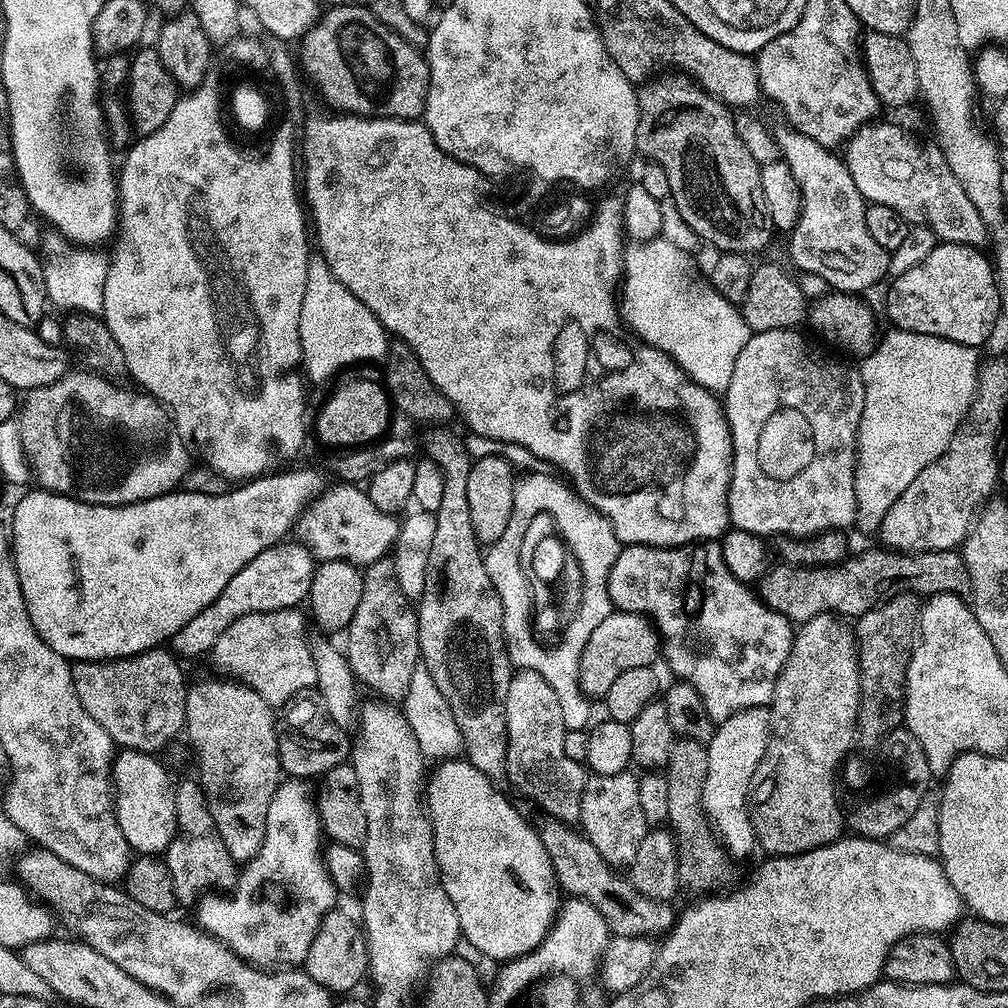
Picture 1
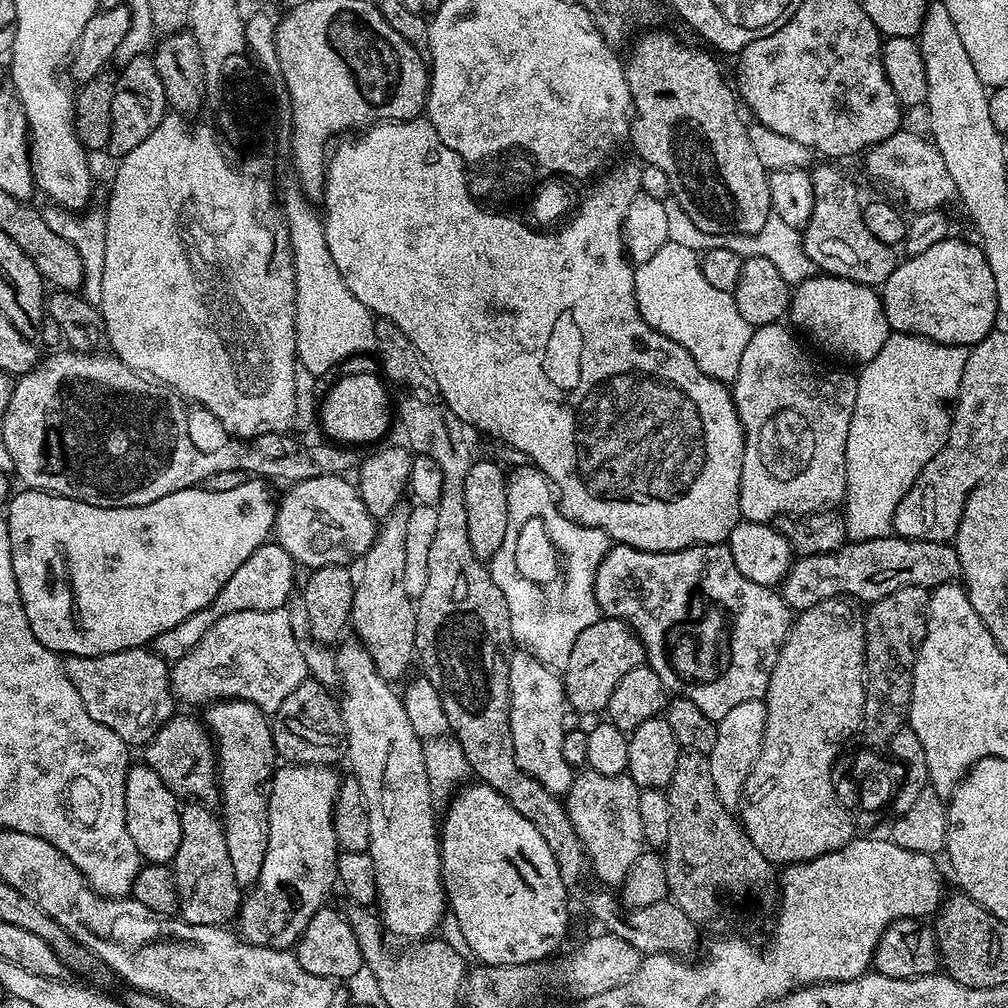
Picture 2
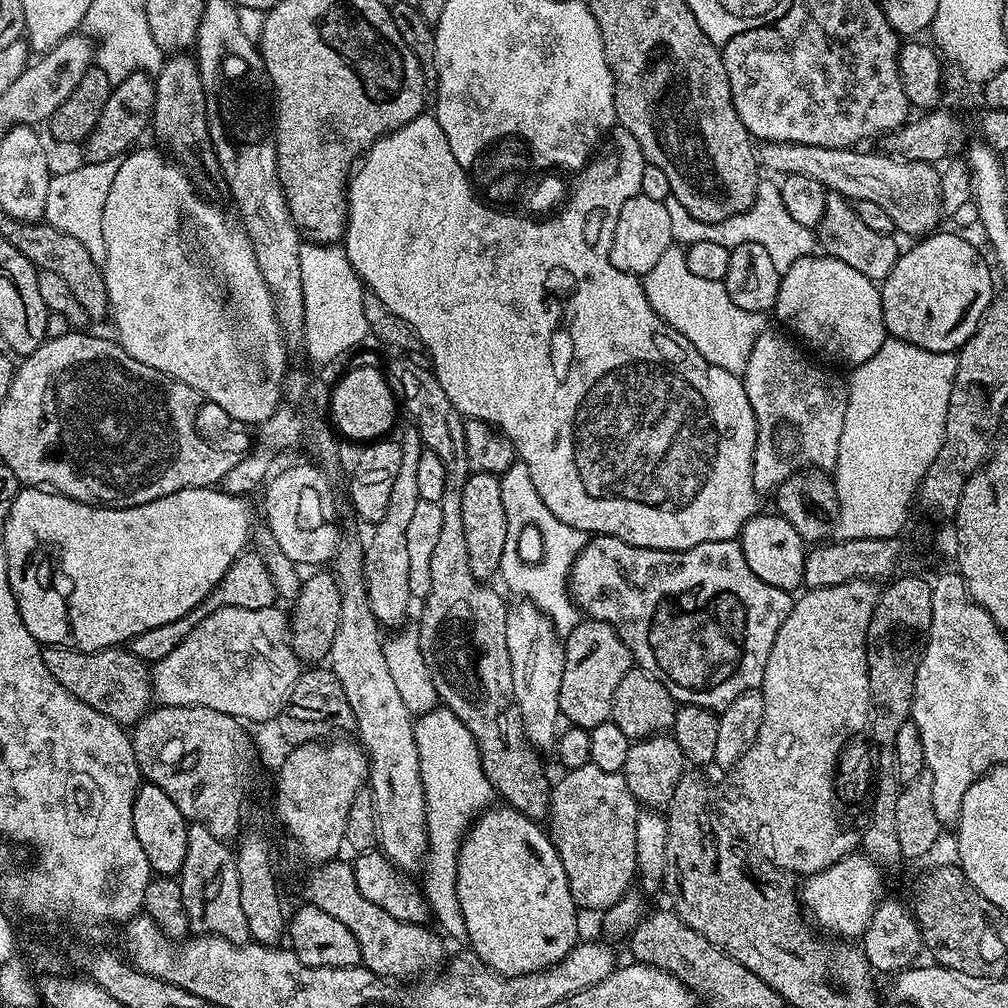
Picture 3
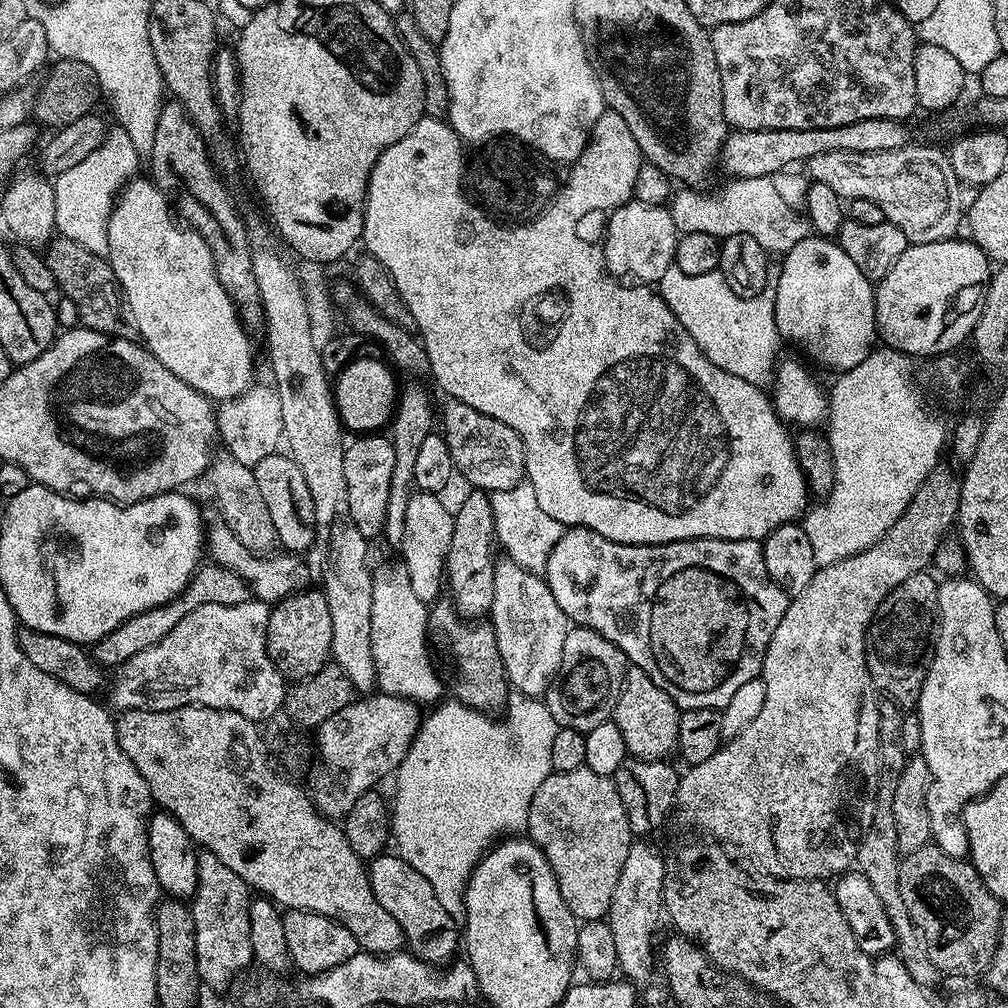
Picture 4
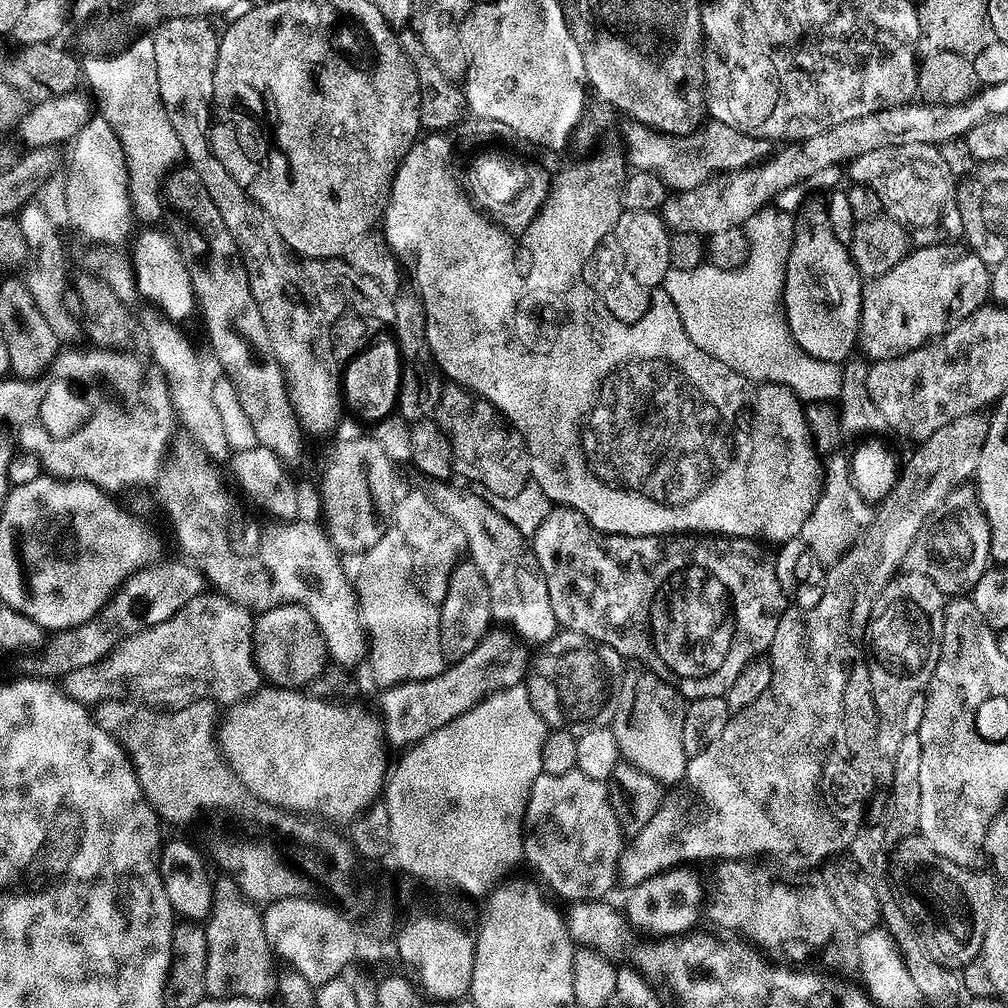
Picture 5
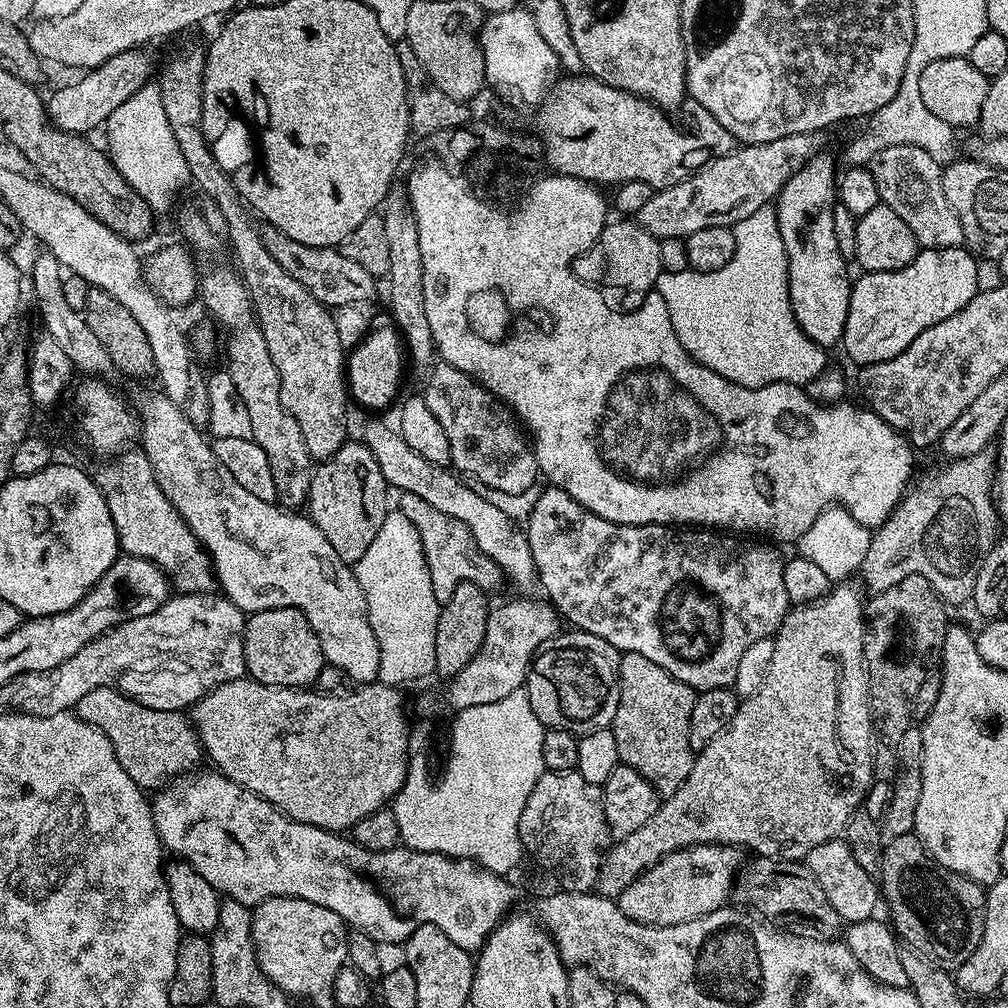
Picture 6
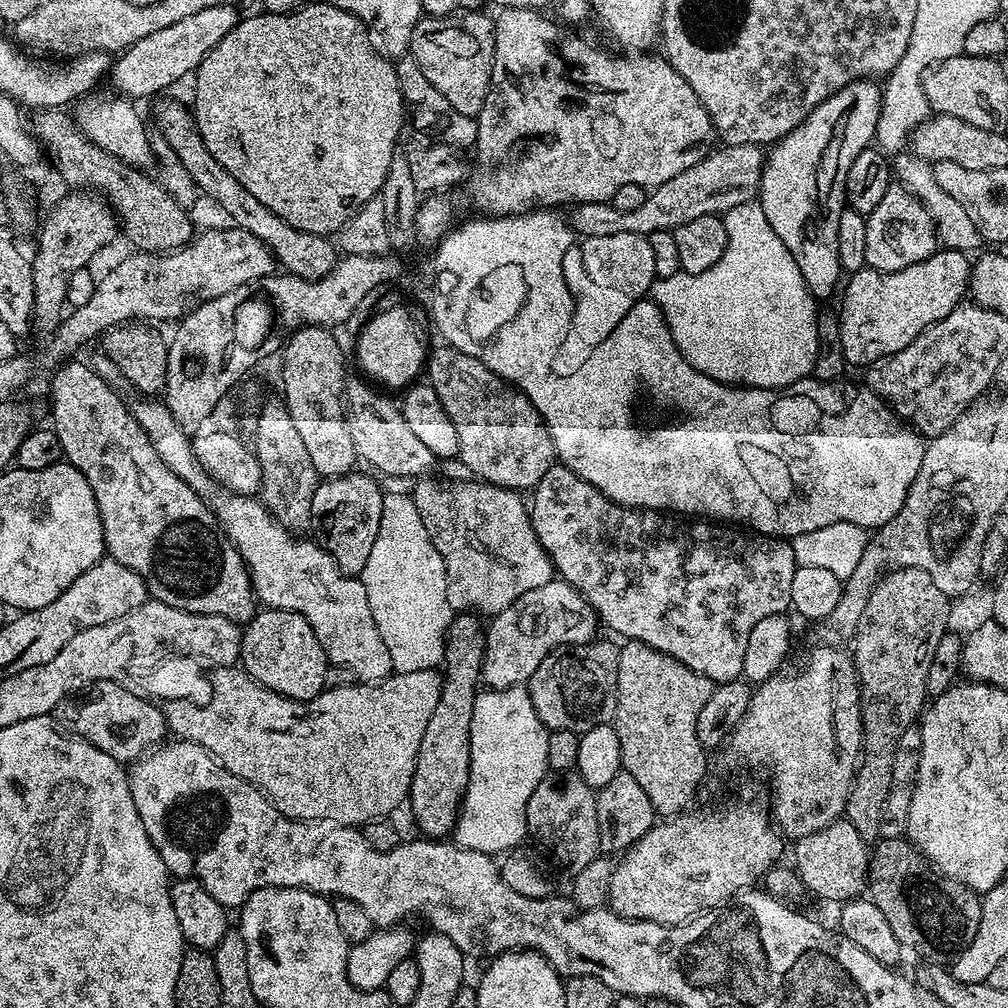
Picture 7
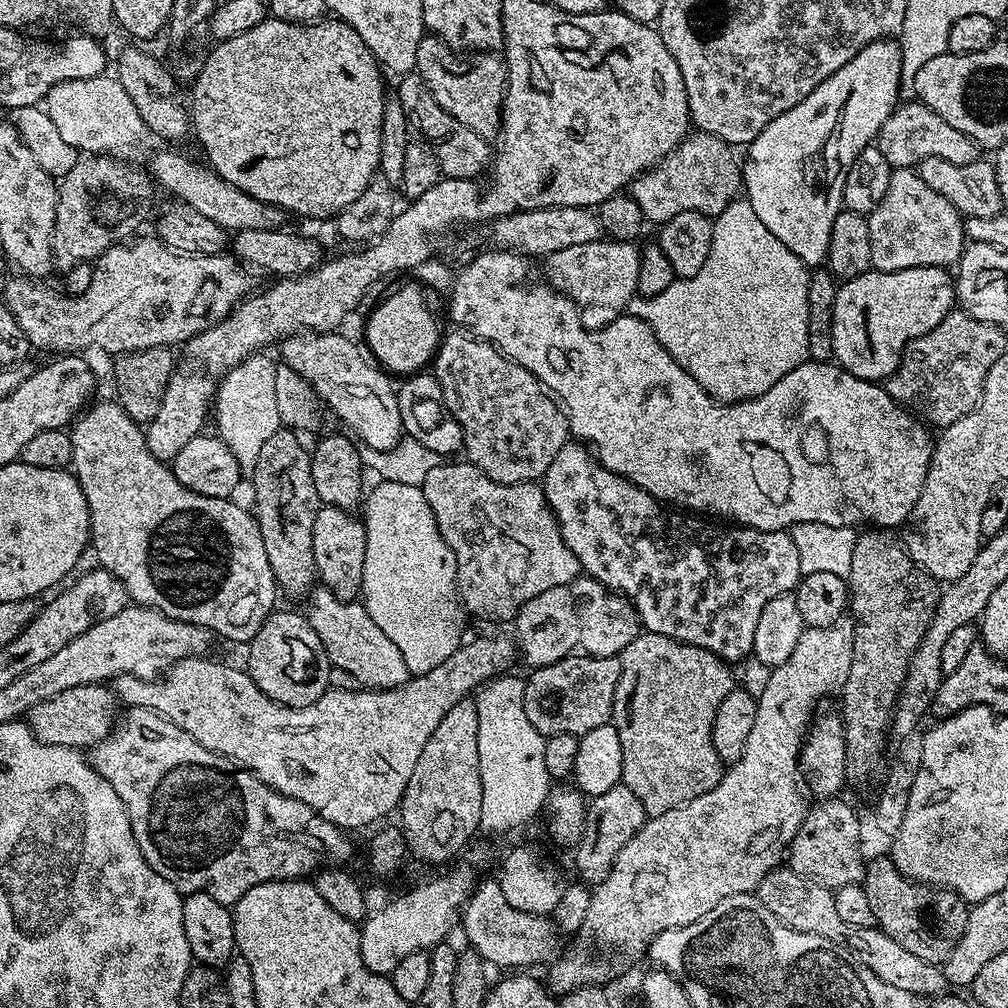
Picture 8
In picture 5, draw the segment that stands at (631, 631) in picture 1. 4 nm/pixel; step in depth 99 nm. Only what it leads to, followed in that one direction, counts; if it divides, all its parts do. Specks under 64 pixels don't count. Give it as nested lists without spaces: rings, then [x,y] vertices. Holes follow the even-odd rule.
[[[557,631],[553,640],[539,649],[526,672],[526,687],[534,710],[541,716],[549,729],[565,728],[577,734],[595,728],[609,727],[618,710],[620,683],[626,671],[625,657],[620,656],[610,646],[597,640],[586,638],[577,632]]]

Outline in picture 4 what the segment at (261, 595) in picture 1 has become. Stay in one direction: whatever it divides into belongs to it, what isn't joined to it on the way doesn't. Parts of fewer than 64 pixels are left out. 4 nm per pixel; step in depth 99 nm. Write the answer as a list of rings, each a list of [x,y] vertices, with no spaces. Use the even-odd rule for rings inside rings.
[[[215,562],[201,563],[200,567],[196,569],[196,573],[192,575],[192,581],[186,585],[184,591],[175,600],[146,610],[142,614],[122,622],[117,628],[110,630],[110,634],[106,634],[106,638],[91,645],[90,654],[96,663],[105,669],[115,669],[117,666],[125,664],[130,658],[134,658],[134,654],[142,654],[142,650],[162,642],[162,638],[166,638],[166,634],[170,634],[170,630],[174,630],[174,626],[178,626],[178,622],[182,622],[182,618],[186,618],[186,614],[190,614],[190,610],[198,610],[198,606],[207,604],[234,606],[238,602],[246,602],[249,599],[248,583],[234,570]]]

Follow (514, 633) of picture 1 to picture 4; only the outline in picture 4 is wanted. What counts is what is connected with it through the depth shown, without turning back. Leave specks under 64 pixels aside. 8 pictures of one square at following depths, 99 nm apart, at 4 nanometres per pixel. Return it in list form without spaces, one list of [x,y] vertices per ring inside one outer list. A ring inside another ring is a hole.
[[[521,482],[510,490],[498,490],[491,493],[492,509],[496,519],[495,539],[505,548],[507,559],[518,566],[528,568],[537,574],[543,573],[548,564],[550,552],[558,542],[558,538],[566,530],[565,525],[558,523],[546,510],[542,510],[538,498],[534,495],[534,486]]]

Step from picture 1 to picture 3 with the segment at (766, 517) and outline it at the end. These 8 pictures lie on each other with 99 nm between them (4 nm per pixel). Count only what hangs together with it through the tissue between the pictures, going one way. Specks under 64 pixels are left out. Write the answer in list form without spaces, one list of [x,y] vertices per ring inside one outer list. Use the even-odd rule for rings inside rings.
[[[771,330],[761,332],[742,373],[746,398],[750,398],[756,419],[752,481],[760,494],[771,493],[801,470],[835,469],[838,442],[842,442],[842,422],[846,422],[848,389],[845,381],[823,372],[819,363],[809,359],[784,336]]]

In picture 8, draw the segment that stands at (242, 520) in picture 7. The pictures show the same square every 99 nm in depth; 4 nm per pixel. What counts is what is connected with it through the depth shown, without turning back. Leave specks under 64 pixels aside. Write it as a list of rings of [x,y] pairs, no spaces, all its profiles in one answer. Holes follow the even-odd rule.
[[[323,586],[313,587],[308,602],[308,621],[326,650],[331,667],[350,670],[350,674],[354,674],[360,685],[368,690],[397,688],[410,679],[406,661],[402,659],[398,646],[394,646],[394,642],[390,642],[390,638],[378,630],[378,622],[370,618],[363,603],[338,598]]]

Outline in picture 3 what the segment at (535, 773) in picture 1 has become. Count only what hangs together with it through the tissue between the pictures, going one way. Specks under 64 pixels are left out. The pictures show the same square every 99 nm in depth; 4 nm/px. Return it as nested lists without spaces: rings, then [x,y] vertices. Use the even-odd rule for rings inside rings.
[[[516,602],[508,609],[506,618],[506,650],[510,650],[510,670],[514,678],[514,694],[520,717],[524,723],[524,734],[528,743],[537,750],[551,749],[558,735],[556,720],[561,719],[560,691],[562,690],[562,670],[564,669],[564,645],[561,637],[557,636],[555,628],[547,616],[531,602]]]

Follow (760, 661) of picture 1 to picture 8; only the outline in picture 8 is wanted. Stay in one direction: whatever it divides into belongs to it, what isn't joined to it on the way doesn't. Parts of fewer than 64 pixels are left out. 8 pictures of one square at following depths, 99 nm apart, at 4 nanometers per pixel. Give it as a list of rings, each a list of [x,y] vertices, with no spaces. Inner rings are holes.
[[[569,442],[562,446],[562,450],[558,450],[554,462],[550,462],[550,470],[546,470],[546,474],[542,478],[542,487],[546,494],[546,502],[552,507],[552,512],[556,516],[562,538],[566,542],[566,546],[570,546],[574,558],[578,558],[583,575],[590,576],[599,584],[605,584],[613,592],[625,596],[636,607],[636,617],[639,618],[645,632],[662,634],[666,638],[674,638],[678,642],[705,648],[713,652],[715,656],[719,656],[721,660],[743,662],[752,656],[754,630],[758,627],[758,614],[762,614],[766,602],[770,602],[770,598],[778,598],[791,593],[800,583],[802,573],[798,566],[798,549],[794,547],[791,535],[787,531],[767,532],[757,528],[725,526],[723,523],[713,522],[711,519],[701,518],[696,514],[685,514],[683,511],[673,510],[661,501],[655,500],[651,494],[639,488],[627,476],[619,476],[606,470],[606,466],[602,466],[583,443]]]

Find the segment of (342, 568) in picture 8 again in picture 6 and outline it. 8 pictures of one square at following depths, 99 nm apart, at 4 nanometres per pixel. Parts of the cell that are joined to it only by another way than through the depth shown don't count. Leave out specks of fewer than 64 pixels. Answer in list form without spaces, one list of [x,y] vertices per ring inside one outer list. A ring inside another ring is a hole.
[[[352,443],[343,444],[329,460],[323,461],[313,471],[306,501],[306,512],[314,526],[326,534],[326,542],[334,546],[338,558],[342,558],[349,566],[354,566],[362,554],[366,554],[390,510],[390,485],[385,482],[382,470],[378,470],[374,454],[367,444]]]

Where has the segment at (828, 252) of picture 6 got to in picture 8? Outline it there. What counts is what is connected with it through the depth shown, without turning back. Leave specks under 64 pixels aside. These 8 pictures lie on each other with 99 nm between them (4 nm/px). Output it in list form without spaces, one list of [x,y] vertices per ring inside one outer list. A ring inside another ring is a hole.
[[[892,38],[870,42],[865,48],[858,50],[858,54],[854,54],[854,58],[850,58],[850,62],[846,62],[846,66],[842,66],[842,70],[838,70],[830,78],[826,78],[818,86],[814,86],[814,90],[810,90],[810,94],[806,94],[806,98],[802,98],[802,102],[798,102],[794,106],[790,106],[790,110],[778,114],[778,118],[774,118],[766,126],[766,130],[762,130],[762,134],[758,134],[758,138],[754,138],[754,142],[747,145],[748,161],[745,159],[742,164],[742,188],[746,193],[746,198],[750,202],[750,206],[754,206],[754,214],[758,214],[758,218],[762,218],[762,223],[770,229],[770,234],[774,234],[774,238],[778,238],[778,242],[783,242],[788,249],[794,250],[794,254],[798,254],[798,258],[804,264],[820,266],[827,261],[830,230],[834,230],[834,218],[838,218],[838,214],[844,208],[846,174],[850,170],[850,166],[854,166],[854,158],[858,158],[858,154],[875,141],[876,135],[882,130],[882,122],[886,122],[886,118],[890,118],[890,114],[898,106],[898,101],[901,99],[901,74],[902,54],[899,43]]]

